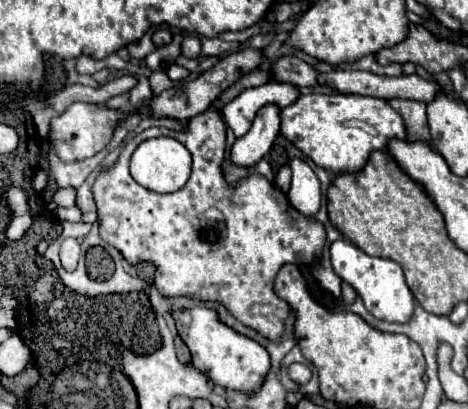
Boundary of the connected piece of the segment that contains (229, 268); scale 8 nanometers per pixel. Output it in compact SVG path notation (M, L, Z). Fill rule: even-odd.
M203 111L189 123L191 125L185 133L173 133L177 135L175 139L179 139L193 155L193 173L183 189L159 195L135 183L135 179L129 175L129 157L141 143L141 135L127 141L119 161L109 171L97 177L93 195L99 215L99 235L111 247L121 251L121 255L131 265L137 265L139 261L151 261L157 267L155 287L159 289L159 293L167 297L197 295L197 299L203 301L221 301L243 325L277 341L283 333L283 321L291 309L283 299L275 295L273 279L279 267L285 263L311 263L321 253L327 241L325 229L315 219L303 217L295 207L291 207L285 193L281 189L275 191L275 187L261 175L247 177L235 189L223 181L221 163L225 155L225 123L221 121L219 113ZM203 227L219 227L219 237L213 243L203 241L199 233Z

